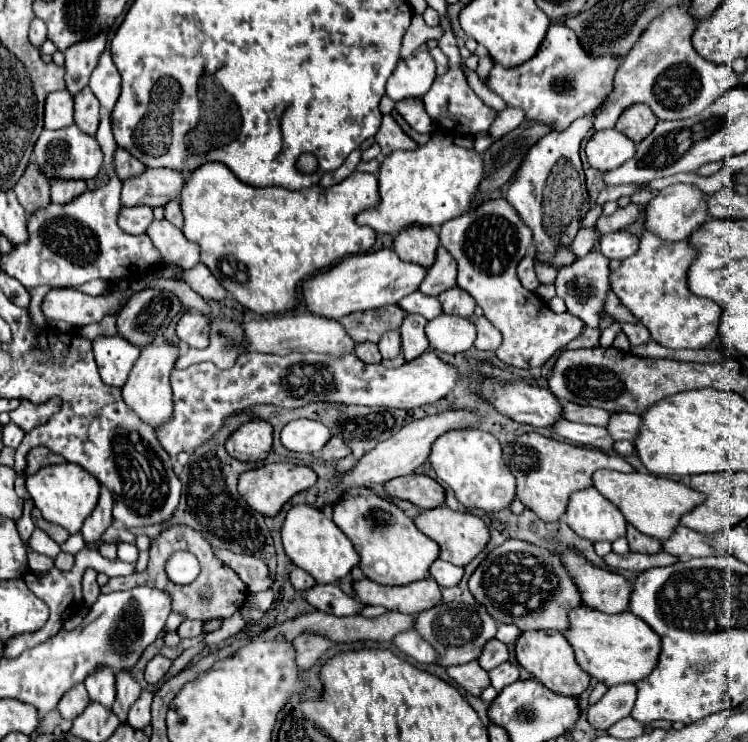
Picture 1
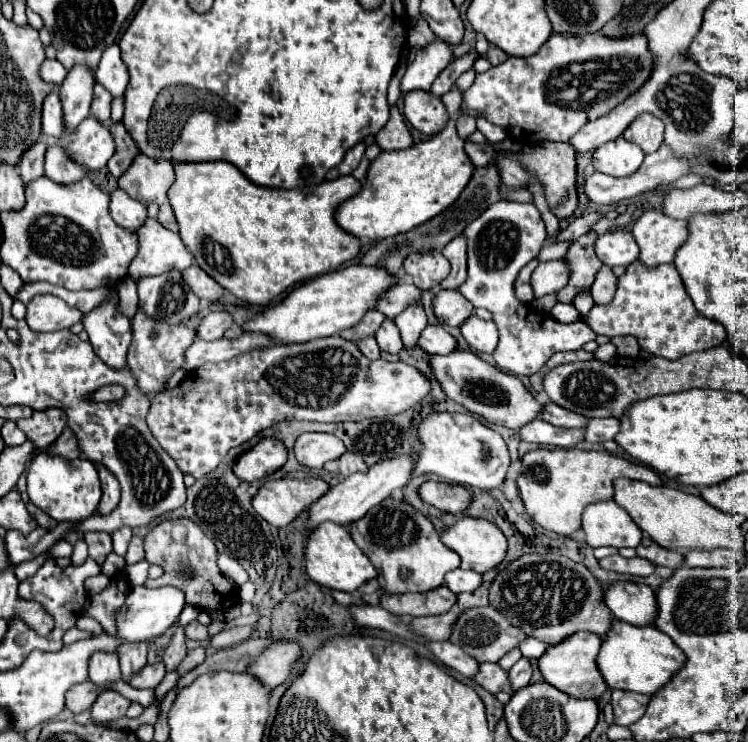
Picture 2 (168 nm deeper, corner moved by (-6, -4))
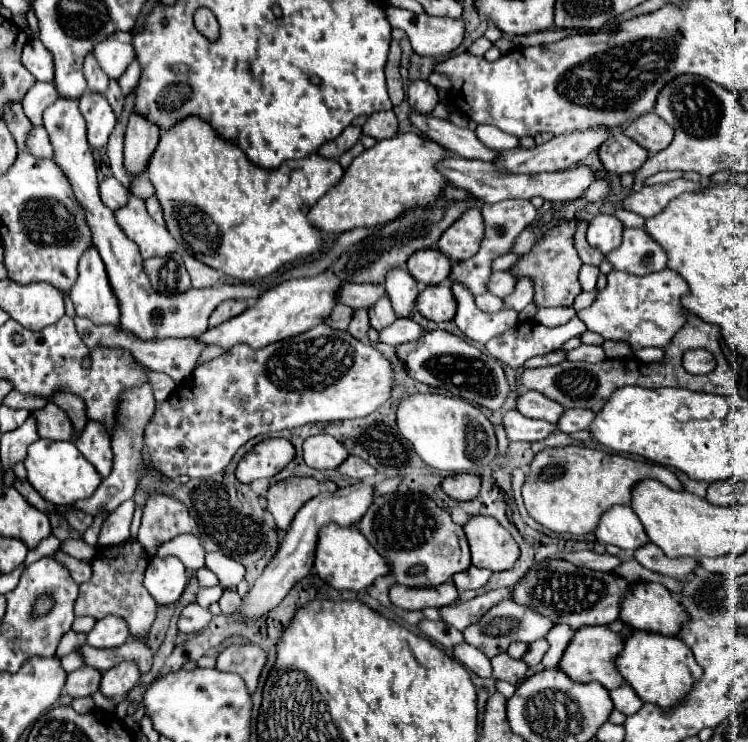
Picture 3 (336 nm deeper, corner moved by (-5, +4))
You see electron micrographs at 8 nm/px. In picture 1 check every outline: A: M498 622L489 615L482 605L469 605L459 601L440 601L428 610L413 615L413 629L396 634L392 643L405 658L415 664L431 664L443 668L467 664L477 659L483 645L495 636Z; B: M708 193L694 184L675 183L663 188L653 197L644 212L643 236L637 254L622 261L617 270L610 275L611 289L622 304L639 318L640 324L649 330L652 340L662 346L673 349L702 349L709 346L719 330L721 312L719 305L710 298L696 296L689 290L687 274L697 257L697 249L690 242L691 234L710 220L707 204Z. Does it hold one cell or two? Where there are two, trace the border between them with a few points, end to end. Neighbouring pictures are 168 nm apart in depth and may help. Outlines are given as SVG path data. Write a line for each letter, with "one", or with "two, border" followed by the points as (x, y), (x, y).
A: two, border (413, 629), (434, 650), (434, 662)
B: two, border (645, 229), (650, 229), (669, 241), (689, 237)

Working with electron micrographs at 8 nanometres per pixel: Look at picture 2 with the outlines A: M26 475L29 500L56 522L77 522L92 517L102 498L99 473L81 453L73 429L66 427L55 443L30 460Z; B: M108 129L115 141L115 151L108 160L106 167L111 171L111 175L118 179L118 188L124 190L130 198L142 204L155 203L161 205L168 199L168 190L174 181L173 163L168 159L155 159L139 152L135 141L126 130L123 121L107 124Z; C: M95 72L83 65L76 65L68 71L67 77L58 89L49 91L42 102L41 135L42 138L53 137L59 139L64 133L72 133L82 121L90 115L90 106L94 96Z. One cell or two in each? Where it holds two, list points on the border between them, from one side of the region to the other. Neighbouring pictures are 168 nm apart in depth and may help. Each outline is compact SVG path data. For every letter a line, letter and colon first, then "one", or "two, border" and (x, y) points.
A: two, border (46, 451), (62, 455), (68, 459), (83, 456)
B: two, border (138, 151), (129, 165), (118, 179)
C: two, border (58, 88), (61, 106), (61, 125), (64, 132)

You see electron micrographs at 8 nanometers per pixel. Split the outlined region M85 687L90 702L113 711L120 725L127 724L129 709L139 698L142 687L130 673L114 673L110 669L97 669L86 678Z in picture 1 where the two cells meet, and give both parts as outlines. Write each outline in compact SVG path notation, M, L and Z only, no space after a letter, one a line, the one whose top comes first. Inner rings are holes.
M97 669L86 678L85 687L89 693L90 702L96 702L104 709L114 706L116 697L116 673L110 669Z
M116 673L116 697L111 708L120 725L127 724L129 709L139 698L141 685L136 682L130 673Z

